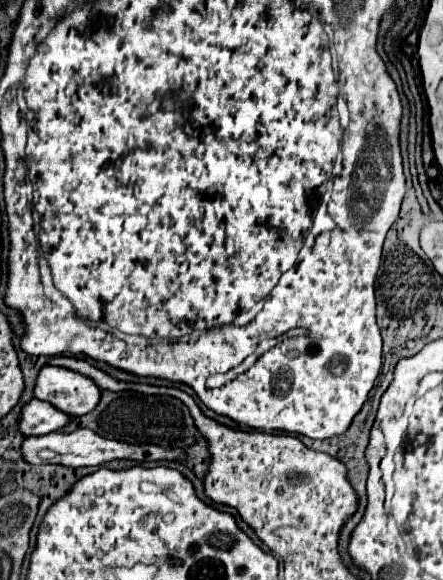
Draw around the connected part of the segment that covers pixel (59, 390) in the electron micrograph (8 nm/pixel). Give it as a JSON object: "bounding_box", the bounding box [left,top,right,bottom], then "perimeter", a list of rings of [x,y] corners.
{"bounding_box":[35,365,101,415],"perimeter":[[[47,365],[41,369],[35,397],[49,401],[57,409],[71,415],[87,415],[95,409],[101,397],[101,389],[83,373],[75,373],[71,369]]]}

